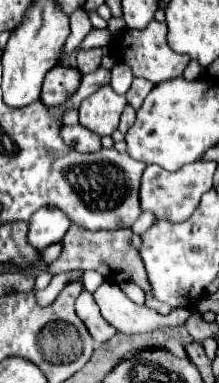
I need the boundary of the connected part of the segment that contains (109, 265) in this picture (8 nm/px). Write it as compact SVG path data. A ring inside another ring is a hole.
M70 226L70 230L66 232L64 240L62 240L62 254L56 262L52 262L48 266L48 274L60 274L60 272L66 272L66 270L74 270L74 268L80 268L80 270L96 270L104 276L104 280L108 282L116 282L116 284L124 284L124 282L134 282L138 284L144 292L146 292L146 306L160 312L160 314L170 314L170 306L164 304L164 302L156 302L152 298L152 290L148 290L148 278L144 274L144 266L140 262L140 254L138 250L130 244L130 238L132 238L132 230L114 230L114 232L108 232L108 230L100 230L100 232L90 232L90 230L84 230L84 228L76 228L76 226Z

